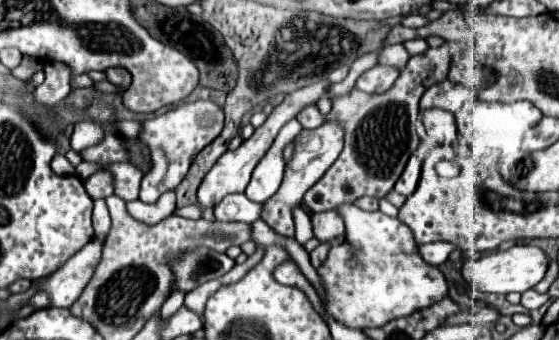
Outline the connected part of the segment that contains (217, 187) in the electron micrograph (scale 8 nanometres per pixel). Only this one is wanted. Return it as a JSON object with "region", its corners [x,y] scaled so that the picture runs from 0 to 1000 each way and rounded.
{"region":[[[567,241],[564,253],[546,253],[542,265],[528,265],[524,276],[517,276],[478,347],[478,359],[470,371],[463,371],[453,400],[445,412],[435,412],[435,424],[424,435],[424,441],[406,441],[388,476],[385,488],[370,506],[370,518],[363,524],[356,559],[352,559],[352,594],[363,606],[363,612],[385,612],[406,571],[420,571],[420,565],[438,565],[442,553],[442,535],[449,524],[449,506],[453,494],[460,488],[460,476],[474,459],[474,447],[485,435],[492,400],[499,394],[499,382],[506,376],[506,365],[513,365],[521,347],[528,347],[546,312],[567,300],[581,271],[585,271],[585,253],[589,241]]]}

